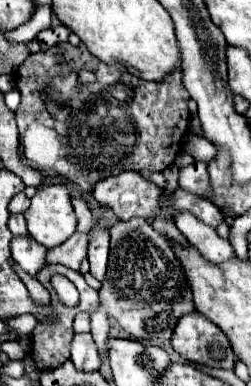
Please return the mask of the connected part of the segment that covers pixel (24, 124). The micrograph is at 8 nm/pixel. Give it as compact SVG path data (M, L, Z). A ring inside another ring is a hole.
M64 42L48 50L30 54L16 72L16 88L22 94L20 106L16 110L16 122L20 130L20 156L24 164L38 170L46 178L60 176L64 180L70 180L72 184L78 184L88 194L94 192L94 186L98 182L126 170L134 170L144 178L150 178L150 174L168 168L174 162L176 154L182 150L182 138L188 130L188 120L190 120L190 112L188 112L190 96L182 86L180 70L172 70L160 82L148 82L130 74L122 64L108 66L100 62L96 56L92 56L86 50L86 46L74 48L72 44ZM80 68L92 70L98 82L80 86L76 90L74 80L78 80L76 72ZM46 80L52 80L52 88L56 90L72 90L72 112L64 124L48 124L48 110L44 102L36 96Z

